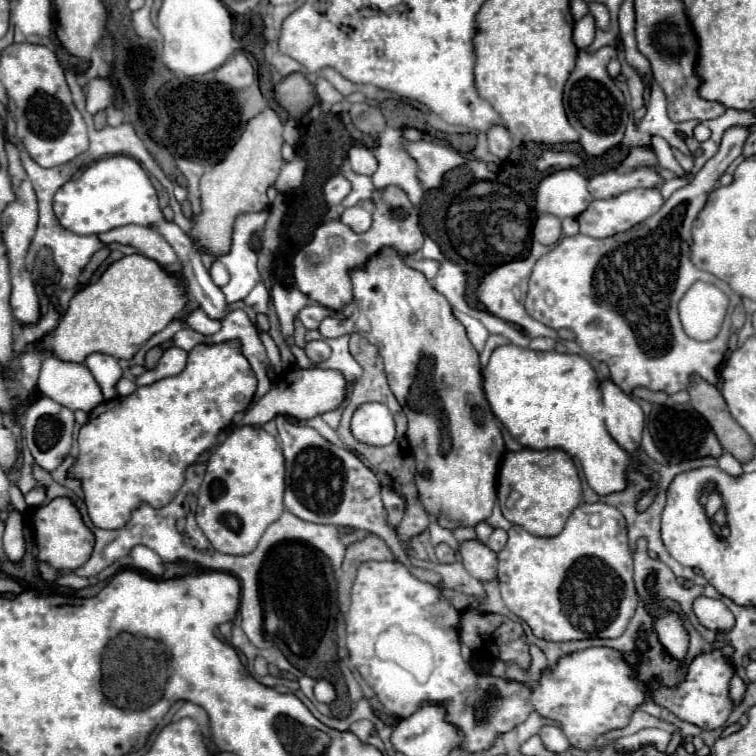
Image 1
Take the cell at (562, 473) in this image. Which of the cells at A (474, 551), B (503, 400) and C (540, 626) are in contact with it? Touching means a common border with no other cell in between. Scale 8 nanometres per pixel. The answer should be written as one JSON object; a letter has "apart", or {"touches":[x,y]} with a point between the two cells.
{"A":"apart","B":{"touches":[562,451]},"C":{"touches":[551,535]}}

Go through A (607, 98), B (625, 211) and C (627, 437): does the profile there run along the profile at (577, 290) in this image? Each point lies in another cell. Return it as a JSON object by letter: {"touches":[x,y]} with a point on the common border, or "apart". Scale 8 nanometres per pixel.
{"A":"apart","B":{"touches":[623,231]},"C":{"touches":[619,387]}}

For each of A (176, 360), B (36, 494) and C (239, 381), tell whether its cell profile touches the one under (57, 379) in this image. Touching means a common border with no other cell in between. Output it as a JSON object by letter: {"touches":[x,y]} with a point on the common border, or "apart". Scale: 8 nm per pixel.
{"A":"apart","B":"apart","C":{"touches":[96,406]}}

